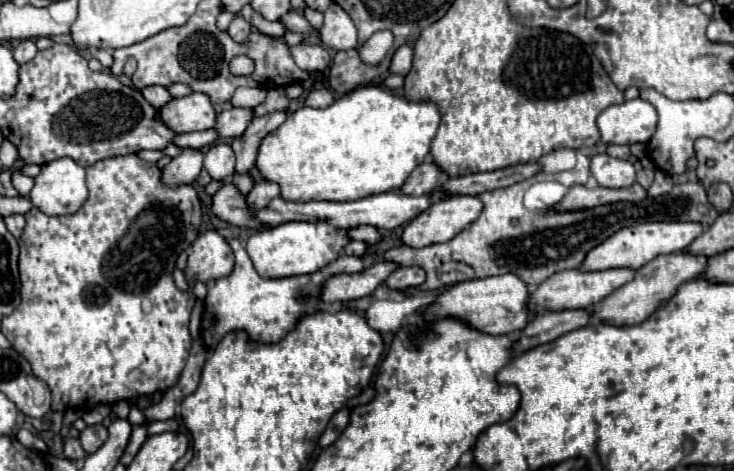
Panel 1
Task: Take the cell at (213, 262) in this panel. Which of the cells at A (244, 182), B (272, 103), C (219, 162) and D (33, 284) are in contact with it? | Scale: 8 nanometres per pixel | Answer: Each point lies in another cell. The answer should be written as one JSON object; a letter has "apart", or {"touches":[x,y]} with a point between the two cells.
{"A":"apart","B":"apart","C":"apart","D":{"touches":[193,241]}}

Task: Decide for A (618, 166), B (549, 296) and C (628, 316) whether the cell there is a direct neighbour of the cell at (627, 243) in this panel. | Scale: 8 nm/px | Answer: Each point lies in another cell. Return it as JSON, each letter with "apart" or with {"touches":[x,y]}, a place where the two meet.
{"A":"apart","B":{"touches":[607,268]},"C":{"touches":[658,256]}}

